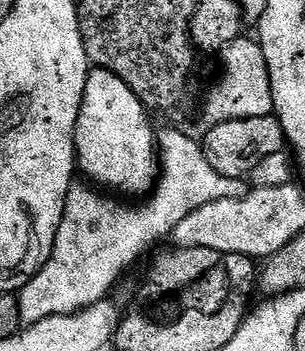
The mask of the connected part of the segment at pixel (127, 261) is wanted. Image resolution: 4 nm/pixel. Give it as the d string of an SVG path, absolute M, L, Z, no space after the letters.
M175 127L158 132L157 150L159 178L155 190L146 201L136 202L139 203L136 207L130 207L127 204L130 202L120 201L86 182L71 186L47 264L18 292L24 321L33 324L54 315L72 315L74 311L84 311L95 303L104 302L110 296L107 294L111 286L154 243L161 242L166 235L167 238L174 236L175 227L181 225L189 213L213 201L241 199L248 193L249 187L244 180L221 177L217 169L209 165L198 138Z

